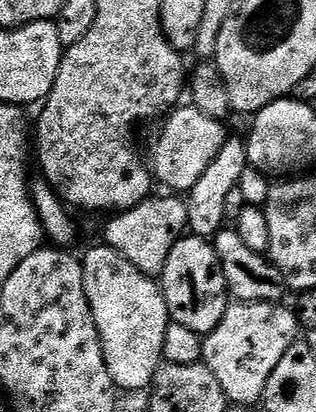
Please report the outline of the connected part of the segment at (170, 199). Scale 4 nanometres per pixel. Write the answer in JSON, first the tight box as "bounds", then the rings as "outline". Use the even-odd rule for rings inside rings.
{"bounds":[103,193,188,280],"outline":[[[172,193],[153,194],[134,205],[129,211],[122,211],[111,216],[112,219],[104,227],[103,242],[114,249],[134,269],[151,279],[159,280],[166,269],[166,261],[170,261],[170,249],[179,239],[183,239],[188,231],[188,205],[183,198]]]}

